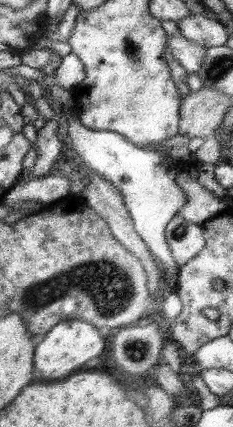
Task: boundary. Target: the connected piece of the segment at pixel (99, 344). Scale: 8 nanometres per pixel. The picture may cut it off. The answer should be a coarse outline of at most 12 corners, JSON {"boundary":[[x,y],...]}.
{"boundary":[[88,321],[59,322],[37,339],[35,369],[63,379],[105,349]]}

